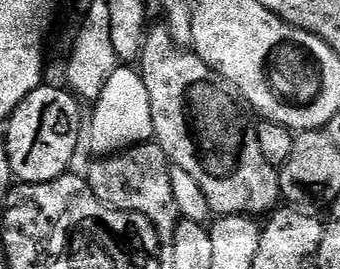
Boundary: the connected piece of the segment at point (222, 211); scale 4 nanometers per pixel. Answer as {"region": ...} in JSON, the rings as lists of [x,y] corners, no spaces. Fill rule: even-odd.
{"region":[[[163,24],[152,25],[148,29],[147,39],[143,41],[141,75],[149,92],[149,103],[152,104],[154,141],[174,165],[185,168],[185,172],[197,180],[201,192],[205,192],[205,200],[209,200],[212,215],[270,215],[281,202],[279,170],[270,166],[265,156],[261,156],[257,118],[241,92],[217,71],[211,70],[209,64],[202,62],[190,49],[178,46]]]}

